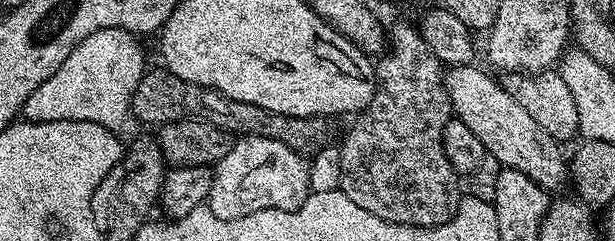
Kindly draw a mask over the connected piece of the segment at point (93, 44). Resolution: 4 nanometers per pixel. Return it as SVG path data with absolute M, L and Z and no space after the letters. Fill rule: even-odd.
M119 27L92 33L64 60L64 65L26 99L21 114L31 123L44 121L92 121L111 129L131 118L130 102L148 70L139 40Z

